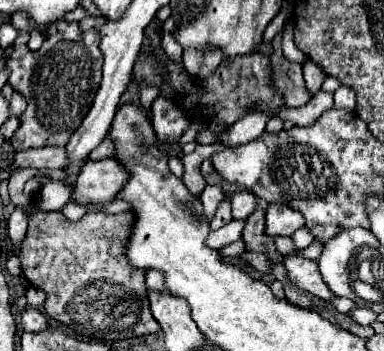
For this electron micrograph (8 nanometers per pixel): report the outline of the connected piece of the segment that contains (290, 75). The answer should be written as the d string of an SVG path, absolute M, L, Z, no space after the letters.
M281 32L273 38L275 52L271 54L271 66L273 70L273 82L283 92L287 106L303 106L307 100L311 100L311 92L305 88L305 80L301 78L301 64L289 62L281 52Z

